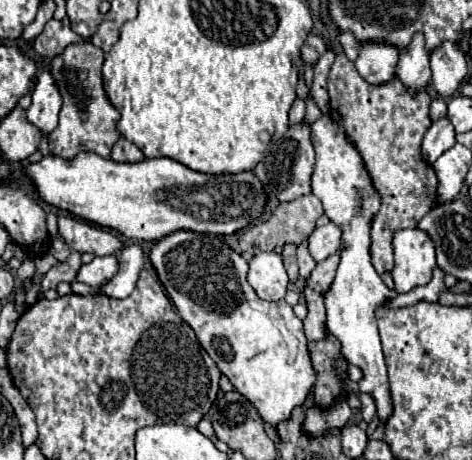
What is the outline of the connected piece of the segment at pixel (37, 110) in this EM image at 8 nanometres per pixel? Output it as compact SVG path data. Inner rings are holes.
M51 68L43 70L37 76L37 84L33 90L33 102L27 110L27 118L35 124L43 134L51 134L57 126L57 118L63 106L63 98L57 88L57 80L51 74Z

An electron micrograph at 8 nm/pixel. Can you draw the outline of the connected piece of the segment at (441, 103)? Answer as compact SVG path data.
M435 98L431 102L431 120L439 120L447 116L447 100L445 98Z

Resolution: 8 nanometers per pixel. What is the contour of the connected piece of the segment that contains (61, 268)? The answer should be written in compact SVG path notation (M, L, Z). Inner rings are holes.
M71 252L67 260L63 260L59 266L53 266L47 272L47 276L41 282L41 292L49 290L49 288L57 288L59 282L73 282L79 266L81 266L81 254L79 252Z

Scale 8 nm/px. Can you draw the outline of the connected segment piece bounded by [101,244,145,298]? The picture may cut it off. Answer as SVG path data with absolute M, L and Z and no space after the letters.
M139 244L125 246L119 256L119 270L117 274L101 288L101 292L109 298L125 298L135 290L139 272L143 270L145 254Z

